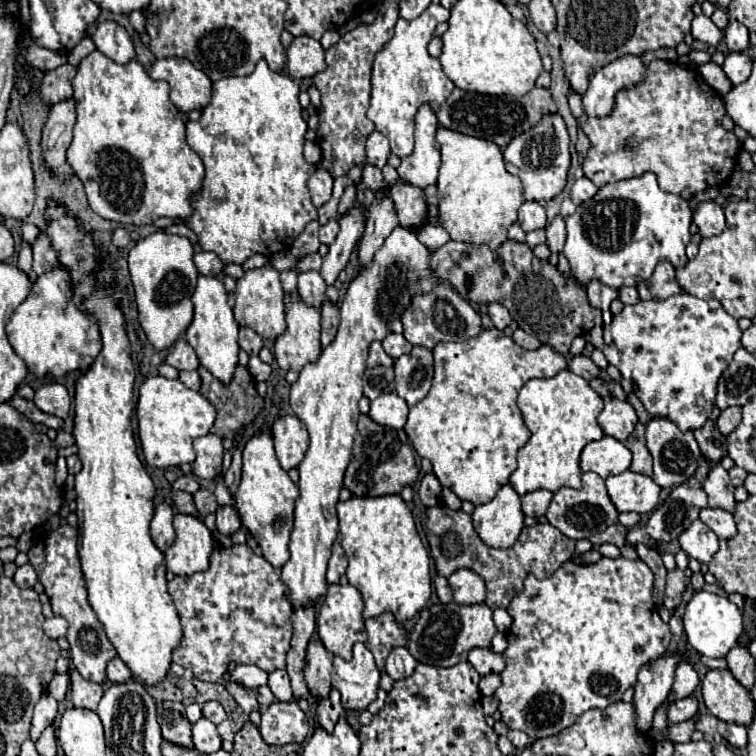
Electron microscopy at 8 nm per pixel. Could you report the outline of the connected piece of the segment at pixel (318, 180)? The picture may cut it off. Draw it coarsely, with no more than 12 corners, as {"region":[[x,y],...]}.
{"region":[[322,167],[310,175],[312,203],[322,207],[332,197],[334,179]]}

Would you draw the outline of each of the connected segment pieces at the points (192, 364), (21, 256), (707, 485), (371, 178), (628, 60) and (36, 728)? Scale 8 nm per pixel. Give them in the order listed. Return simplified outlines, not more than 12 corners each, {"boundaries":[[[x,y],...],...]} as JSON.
{"boundaries":[[[184,339],[174,345],[166,363],[176,369],[198,369],[194,349]],[[26,241],[20,243],[16,261],[18,267],[36,281],[32,271],[32,247]],[[714,465],[702,483],[710,507],[736,503],[728,471]],[[364,165],[362,185],[364,189],[384,187],[382,171],[378,167]],[[626,55],[590,79],[582,105],[608,117],[622,89],[646,79],[640,57]],[[44,693],[34,707],[30,739],[36,741],[56,717],[56,699]]]}

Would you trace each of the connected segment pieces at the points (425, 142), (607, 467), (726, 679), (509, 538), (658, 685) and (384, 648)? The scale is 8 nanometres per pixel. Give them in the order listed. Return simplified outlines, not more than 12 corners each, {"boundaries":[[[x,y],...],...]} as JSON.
{"boundaries":[[[430,105],[416,113],[416,147],[396,169],[418,187],[436,183],[440,145]],[[614,437],[584,447],[582,471],[602,479],[626,471],[632,453]],[[728,669],[702,679],[708,711],[750,725],[754,701]],[[504,485],[474,507],[488,547],[512,547],[524,527],[520,495]],[[660,657],[634,685],[636,729],[652,727],[668,697],[678,659]],[[390,613],[368,619],[366,647],[378,669],[394,647],[406,645]]]}

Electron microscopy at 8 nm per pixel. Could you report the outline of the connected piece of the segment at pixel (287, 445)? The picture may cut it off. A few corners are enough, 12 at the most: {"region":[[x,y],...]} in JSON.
{"region":[[278,417],[272,439],[282,469],[298,467],[308,451],[306,425]]}

